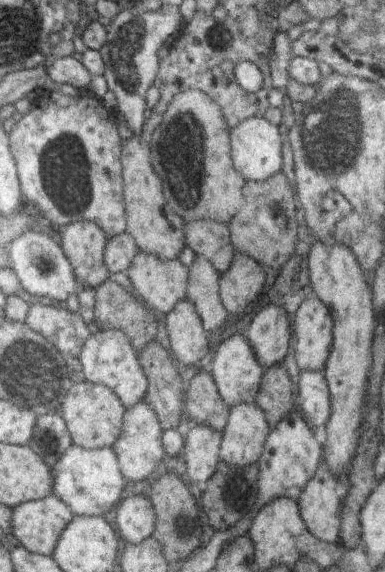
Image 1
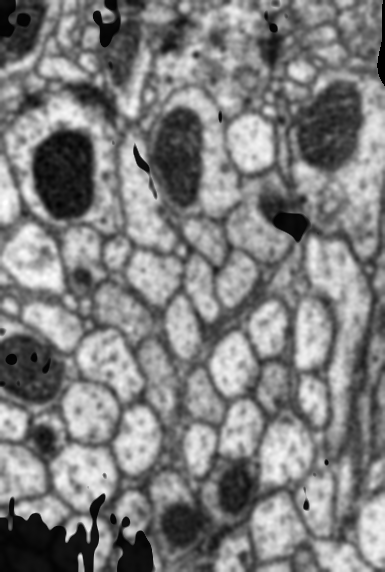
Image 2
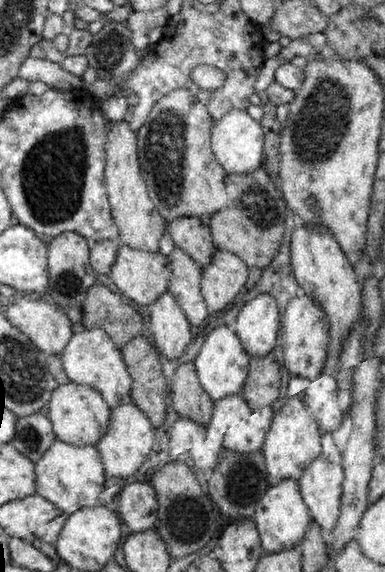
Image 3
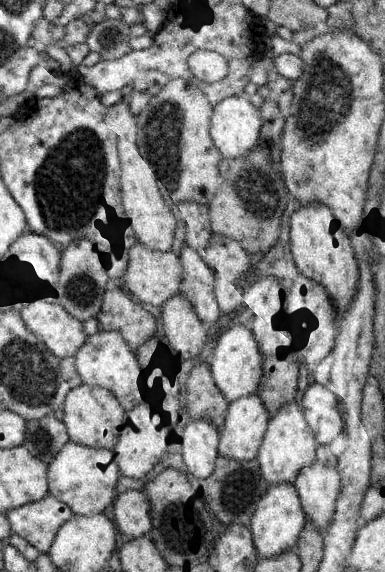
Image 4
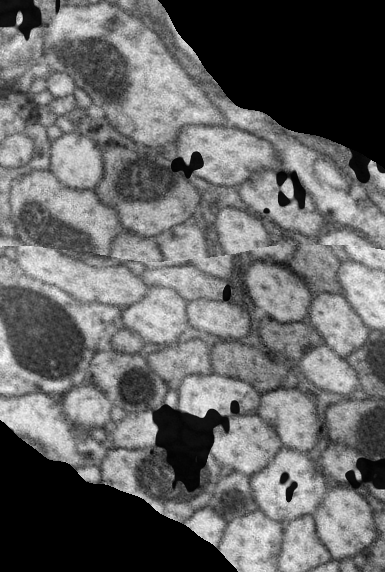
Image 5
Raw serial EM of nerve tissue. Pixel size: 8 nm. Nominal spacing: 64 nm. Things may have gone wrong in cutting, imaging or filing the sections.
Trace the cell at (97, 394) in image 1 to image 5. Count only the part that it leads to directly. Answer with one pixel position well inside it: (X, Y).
(247, 444)

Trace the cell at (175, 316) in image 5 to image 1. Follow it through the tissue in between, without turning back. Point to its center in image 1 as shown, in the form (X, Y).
(163, 284)

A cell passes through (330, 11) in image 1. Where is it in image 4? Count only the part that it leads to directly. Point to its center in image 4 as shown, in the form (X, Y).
(295, 10)

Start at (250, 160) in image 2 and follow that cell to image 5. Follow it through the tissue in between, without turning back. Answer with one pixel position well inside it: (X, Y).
(77, 162)

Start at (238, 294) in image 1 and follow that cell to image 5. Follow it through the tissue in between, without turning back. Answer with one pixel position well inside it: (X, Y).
(185, 248)

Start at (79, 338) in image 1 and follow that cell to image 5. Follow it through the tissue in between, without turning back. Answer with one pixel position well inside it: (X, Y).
(137, 431)

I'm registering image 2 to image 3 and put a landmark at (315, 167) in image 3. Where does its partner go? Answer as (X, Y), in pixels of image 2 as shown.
(324, 164)

